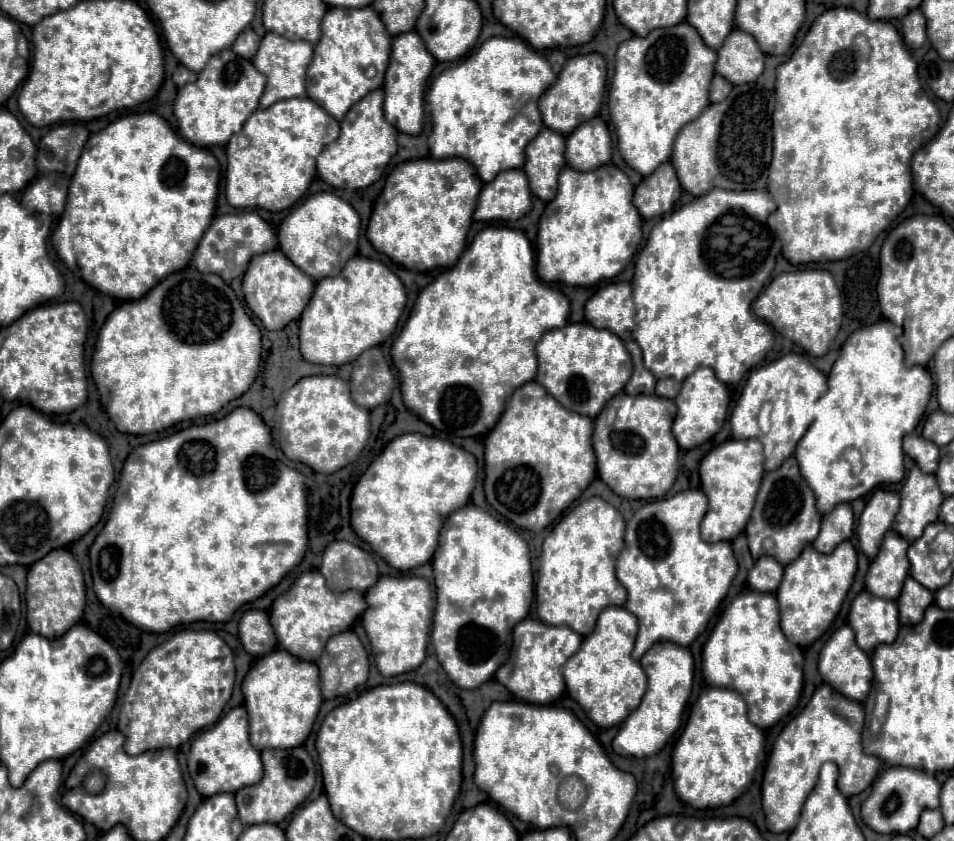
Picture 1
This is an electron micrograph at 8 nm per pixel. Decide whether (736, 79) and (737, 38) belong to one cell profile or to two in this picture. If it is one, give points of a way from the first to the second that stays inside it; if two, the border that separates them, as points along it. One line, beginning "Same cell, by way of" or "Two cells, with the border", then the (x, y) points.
Same cell, by way of (744, 74), (732, 52)

